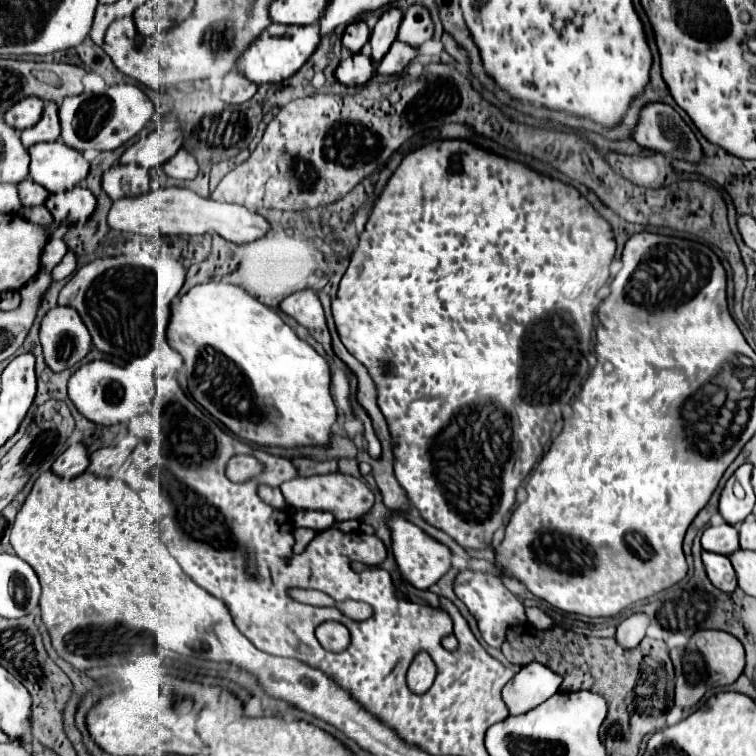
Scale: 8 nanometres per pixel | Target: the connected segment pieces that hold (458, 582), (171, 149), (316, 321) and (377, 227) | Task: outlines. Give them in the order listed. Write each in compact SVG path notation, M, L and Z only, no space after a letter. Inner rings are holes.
M474 570L461 571L454 580L453 588L457 597L469 608L469 612L477 618L483 640L493 648L501 648L503 636L505 636L505 632L511 624L519 624L519 622L527 620L523 604L515 598L515 594L511 594L505 588L502 580L499 580L499 576L495 576L495 574L479 573Z
M153 130L145 138L139 138L131 144L123 156L119 158L121 164L139 164L143 168L155 168L165 164L183 144L183 130Z
M313 290L295 292L295 294L287 296L279 306L281 306L281 310L285 314L289 314L301 326L305 326L307 332L325 348L327 354L333 354L331 352L329 330L327 330L327 324L325 324L323 306L321 306L321 302L319 302L319 298L317 298L317 294Z
M437 140L437 142L431 142L411 154L407 154L403 158L403 162L399 164L399 168L395 170L395 174L389 178L385 190L381 192L381 196L377 198L373 210L371 210L371 216L365 224L365 230L361 232L359 236L359 244L351 256L351 264L341 280L341 286L339 286L339 292L337 292L337 298L333 300L333 318L335 318L335 326L337 326L337 332L339 332L339 338L341 342L345 344L345 348L359 360L367 366L369 374L375 378L375 382L379 384L379 406L389 422L389 430L391 430L391 436L393 436L393 442L395 442L395 476L399 480L399 484L405 488L411 504L421 512L421 516L435 528L447 532L449 536L453 536L461 546L465 548L471 548L471 550L481 550L483 548L483 538L487 534L493 534L499 526L505 524L505 516L509 514L511 506L515 504L515 494L517 494L517 488L521 486L523 478L531 472L533 464L537 462L539 454L543 454L543 442L547 444L549 440L549 434L551 434L551 426L561 420L561 408L563 404L567 404L573 394L577 394L581 390L581 382L587 378L587 372L589 372L589 366L587 366L587 350L589 350L589 340L591 340L591 330L593 330L593 312L597 310L599 306L599 298L597 298L597 292L601 286L607 284L609 280L609 264L615 256L615 236L613 236L613 228L611 224L599 216L599 212L587 202L587 198L575 188L575 186L569 186L561 180L555 180L555 178L549 178L549 176L543 176L535 170L531 170L529 166L525 166L523 162L517 162L517 160L509 160L509 158L503 158L503 156L497 156L497 154L491 154L467 140ZM383 362L389 362L391 364L391 370L389 374L383 374L381 372L381 366Z

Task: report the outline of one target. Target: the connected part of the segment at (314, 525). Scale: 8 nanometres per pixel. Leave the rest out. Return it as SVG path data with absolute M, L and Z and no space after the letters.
M297 510L293 520L297 526L305 526L313 530L325 530L336 522L330 512L305 512L305 510Z

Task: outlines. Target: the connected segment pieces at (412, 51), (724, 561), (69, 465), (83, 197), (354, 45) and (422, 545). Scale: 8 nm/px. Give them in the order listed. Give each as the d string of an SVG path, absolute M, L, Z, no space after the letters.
M393 42L393 46L389 48L389 52L383 56L383 60L377 66L379 74L399 74L403 72L403 68L419 54L419 48L409 46L405 42Z
M703 550L701 556L703 556L703 564L705 564L711 584L723 592L733 592L737 588L737 578L735 578L735 570L729 558L723 554L707 552L707 550Z
M71 444L61 456L57 456L51 470L57 476L73 478L73 476L83 474L87 470L87 466L89 466L89 454L87 454L85 444Z
M81 186L71 190L49 194L45 200L45 208L53 214L55 220L63 220L65 224L77 224L87 220L95 210L95 196Z
M357 20L357 22L351 22L345 30L345 36L343 36L343 44L351 50L351 52L359 52L365 42L369 40L371 36L371 30L369 26L363 22L363 20Z
M393 516L391 530L393 530L393 554L395 554L395 560L399 566L399 576L403 582L411 584L413 588L427 590L431 584L435 584L451 568L449 546L427 536L419 526L407 522L401 516Z

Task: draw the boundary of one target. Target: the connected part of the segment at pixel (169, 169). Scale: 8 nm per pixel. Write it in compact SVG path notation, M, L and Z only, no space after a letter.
M181 148L167 164L165 164L165 172L171 178L179 178L179 180L191 180L197 176L199 172L199 164L195 160L195 156L191 152L185 152L185 148Z

